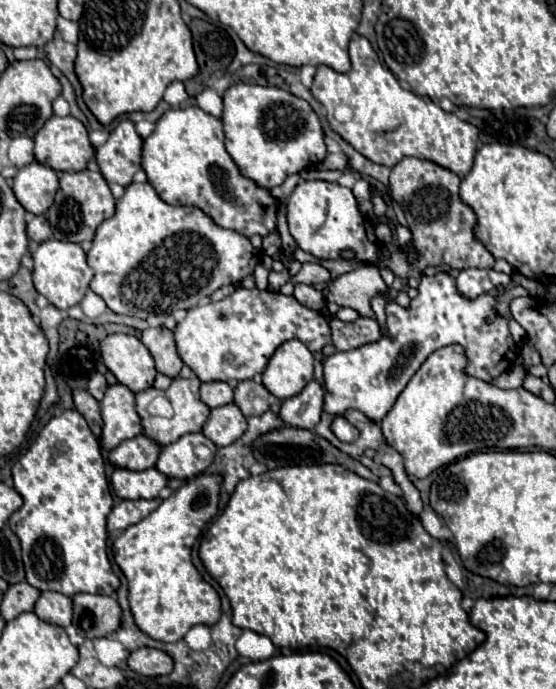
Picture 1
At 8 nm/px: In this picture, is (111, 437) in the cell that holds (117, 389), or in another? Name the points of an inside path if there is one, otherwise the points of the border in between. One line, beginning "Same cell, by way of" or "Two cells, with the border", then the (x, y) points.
Same cell, by way of (117, 414), (109, 435)

